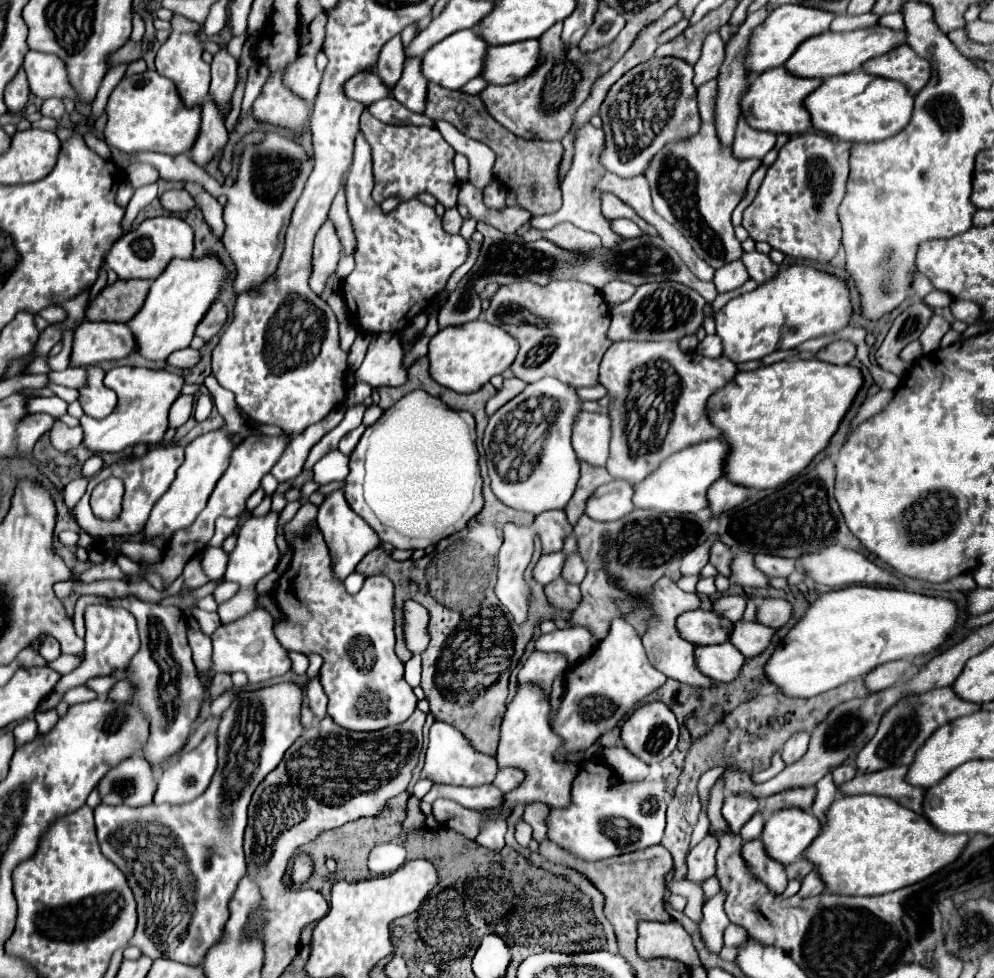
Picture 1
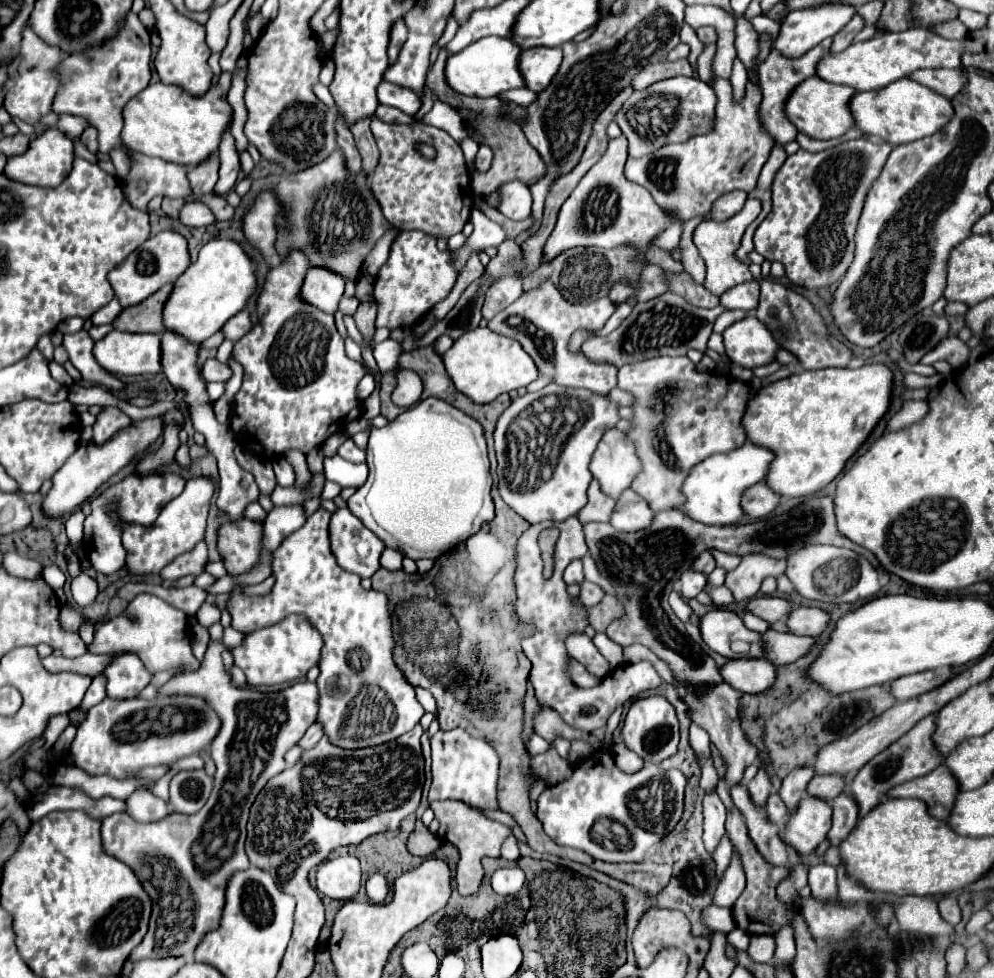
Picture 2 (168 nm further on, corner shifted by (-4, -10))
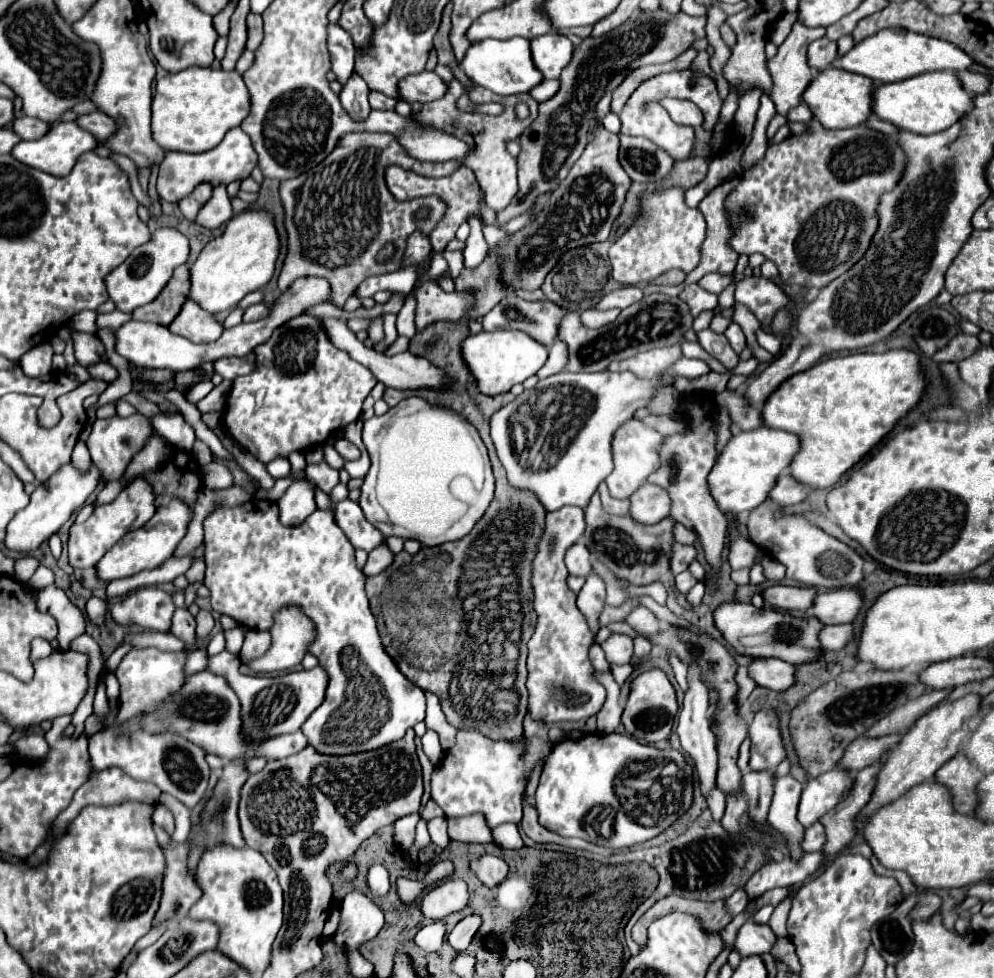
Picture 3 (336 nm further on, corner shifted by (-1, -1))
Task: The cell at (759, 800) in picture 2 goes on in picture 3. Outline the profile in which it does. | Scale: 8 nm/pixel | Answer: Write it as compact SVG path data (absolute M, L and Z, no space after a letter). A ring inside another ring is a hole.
M760 709L748 727L748 735L752 739L750 767L754 771L762 769L774 771L778 763L786 757L776 709Z

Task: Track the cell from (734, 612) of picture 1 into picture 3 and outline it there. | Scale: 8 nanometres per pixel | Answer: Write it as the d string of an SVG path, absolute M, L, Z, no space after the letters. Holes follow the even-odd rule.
M772 585L762 591L764 599L782 611L808 611L814 605L816 589L812 587L786 587L786 585Z

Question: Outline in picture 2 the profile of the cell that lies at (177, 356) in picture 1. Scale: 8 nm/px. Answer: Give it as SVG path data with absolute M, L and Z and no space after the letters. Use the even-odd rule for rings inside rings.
M209 358L201 368L201 376L207 382L227 382L231 378L231 370L229 370L229 366L217 362L215 358Z

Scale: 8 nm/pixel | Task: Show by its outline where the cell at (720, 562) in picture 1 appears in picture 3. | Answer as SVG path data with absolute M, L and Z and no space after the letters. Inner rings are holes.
M674 543L672 547L672 557L670 557L670 571L674 575L682 573L688 569L690 561L696 557L696 549L692 545L680 545L680 543Z

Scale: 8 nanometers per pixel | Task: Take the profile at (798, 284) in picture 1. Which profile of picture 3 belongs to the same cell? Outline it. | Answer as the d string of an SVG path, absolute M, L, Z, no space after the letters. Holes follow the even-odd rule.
M732 323L732 325L724 331L724 335L728 337L732 349L734 349L736 353L742 353L742 349L746 347L746 337L744 337L744 333L742 333L742 327L736 325L736 323Z

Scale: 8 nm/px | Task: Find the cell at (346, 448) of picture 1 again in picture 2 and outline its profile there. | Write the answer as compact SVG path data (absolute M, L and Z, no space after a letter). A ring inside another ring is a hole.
M347 438L341 448L339 448L339 456L353 462L353 464L359 464L359 462L365 462L365 450L361 450L351 438Z

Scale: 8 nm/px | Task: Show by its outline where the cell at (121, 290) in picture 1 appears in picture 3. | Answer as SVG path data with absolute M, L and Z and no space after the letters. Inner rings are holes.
M184 263L174 271L170 285L166 285L166 289L154 299L154 303L136 309L132 317L136 321L154 321L168 327L180 313L184 301L188 299L188 293L190 293L190 267L188 263Z

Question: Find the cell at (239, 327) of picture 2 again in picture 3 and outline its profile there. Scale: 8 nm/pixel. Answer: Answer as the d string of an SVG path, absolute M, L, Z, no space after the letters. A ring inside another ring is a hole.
M258 303L258 305L252 305L246 309L244 321L258 321L258 319L264 319L268 315L270 315L270 309L264 303Z

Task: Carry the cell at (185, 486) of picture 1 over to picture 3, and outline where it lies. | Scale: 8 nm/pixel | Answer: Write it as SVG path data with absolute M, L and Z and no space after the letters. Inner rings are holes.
M170 501L166 507L160 507L156 515L136 531L126 533L98 563L96 563L96 577L102 581L114 581L122 577L132 577L144 569L156 569L160 567L168 557L172 557L176 545L188 531L190 521L190 509L182 501Z

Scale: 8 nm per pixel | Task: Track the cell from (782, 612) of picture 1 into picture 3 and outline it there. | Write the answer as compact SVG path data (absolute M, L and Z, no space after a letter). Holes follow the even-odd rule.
M836 589L820 593L814 601L812 615L816 615L826 625L852 623L864 605L860 589Z

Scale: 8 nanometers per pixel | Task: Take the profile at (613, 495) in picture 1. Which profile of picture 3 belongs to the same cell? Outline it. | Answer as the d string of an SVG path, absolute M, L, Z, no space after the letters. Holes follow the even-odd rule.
M646 483L642 485L642 489L638 489L638 493L634 493L634 497L630 497L632 507L630 507L630 515L636 521L642 521L646 525L654 525L660 523L662 519L666 519L670 515L670 497L666 493L666 489Z

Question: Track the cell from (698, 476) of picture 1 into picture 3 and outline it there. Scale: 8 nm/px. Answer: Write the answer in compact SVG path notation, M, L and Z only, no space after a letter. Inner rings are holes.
M762 425L754 431L734 433L708 475L710 495L716 499L720 511L742 515L750 513L754 507L764 503L768 499L768 493L776 485L778 475L790 467L798 451L800 437L788 431L778 431Z

